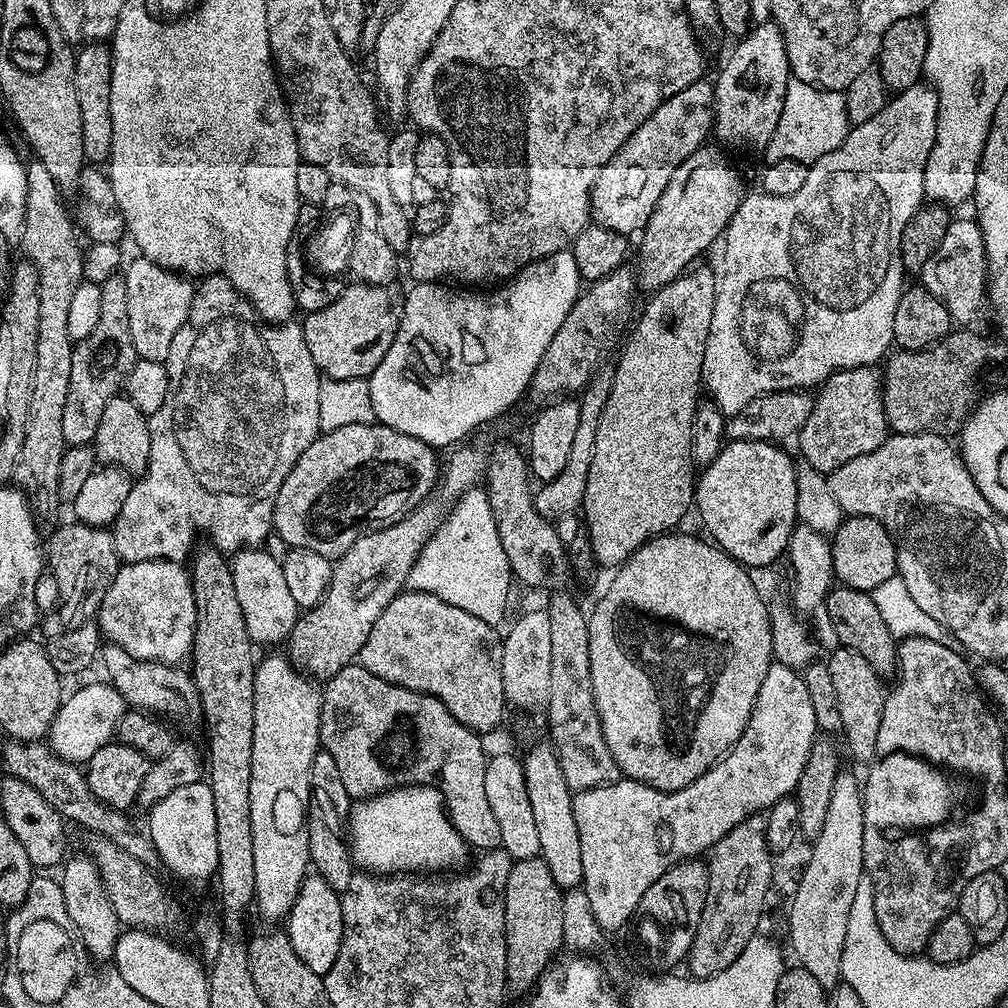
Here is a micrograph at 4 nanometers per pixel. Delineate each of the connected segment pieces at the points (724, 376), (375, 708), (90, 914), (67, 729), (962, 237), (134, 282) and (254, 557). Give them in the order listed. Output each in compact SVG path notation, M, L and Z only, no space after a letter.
M921 82L904 91L897 91L870 122L855 125L848 137L830 154L812 161L806 182L794 194L775 196L763 190L745 195L738 206L734 218L724 231L724 269L719 269L716 297L714 298L714 318L710 318L710 334L706 338L706 354L702 362L702 384L710 400L720 408L725 417L733 416L746 402L767 392L790 392L808 390L824 383L828 377L847 368L857 368L863 364L875 365L889 355L894 341L894 310L898 310L900 296L906 287L904 263L900 257L902 230L906 222L925 203L924 171L930 150L934 146L938 126L938 94L936 89Z
M358 662L347 664L345 668L338 670L338 674L334 674L334 678L330 678L323 685L320 698L320 742L323 751L328 752L330 758L334 758L334 762L338 762L338 774L342 774L342 786L346 786L349 797L367 798L377 796L380 792L386 792L390 788L410 784L431 785L435 781L444 796L444 806L448 809L448 817L451 818L458 834L462 834L464 841L473 849L491 850L500 847L500 835L498 834L498 822L494 818L494 810L490 810L490 802L486 799L486 770L484 769L486 751L484 752L484 744L480 740L483 739L466 726L462 726L462 722L458 722L458 718L454 718L454 714L450 714L450 710L446 710L446 706L442 706L442 702L438 698L386 682L382 678L370 674L370 670L366 670Z
M87 854L71 856L63 861L64 873L58 876L62 898L66 898L66 910L72 919L71 927L80 928L80 940L93 961L111 961L116 954L116 939L122 931L120 919L118 914L114 914L114 906L106 894L106 886L102 884L100 871L96 869L92 857Z
M110 683L88 684L85 688L78 689L73 696L63 697L58 714L48 731L47 743L63 760L83 765L90 758L94 758L94 754L98 754L102 746L113 743L116 727L120 725L125 711L126 703L122 694Z
M949 219L942 243L939 244L938 250L934 250L934 254L930 254L930 258L926 258L926 266L920 268L918 279L923 288L930 290L930 294L934 294L934 298L938 298L942 306L946 306L950 318L957 325L971 325L968 323L983 308L985 311L988 294L988 259L982 230L975 219Z
M141 256L135 259L129 266L127 263L123 275L127 288L130 334L139 359L163 363L170 354L174 334L182 330L182 322L186 322L190 314L194 284L189 277L162 268L152 260Z
M257 546L255 548L245 548L233 555L231 557L230 563L232 565L232 577L234 578L234 590L238 593L238 603L242 606L242 618L246 618L246 630L250 634L250 638L252 639L253 645L260 646L260 644L274 644L278 640L280 642L287 641L289 634L294 630L294 626L296 625L296 619L300 617L301 608L296 605L294 602L293 596L290 594L290 590L286 587L286 578L282 574L282 563L279 559L276 560L271 556L268 552L263 552L265 549L263 547Z

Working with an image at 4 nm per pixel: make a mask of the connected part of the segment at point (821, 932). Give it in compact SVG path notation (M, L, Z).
M841 770L830 793L830 807L822 834L811 841L812 853L800 872L792 905L788 908L788 936L792 939L795 958L814 974L827 990L841 983L840 959L846 946L846 922L850 905L858 890L858 882L865 876L862 834L864 833L864 797L862 784L848 770Z

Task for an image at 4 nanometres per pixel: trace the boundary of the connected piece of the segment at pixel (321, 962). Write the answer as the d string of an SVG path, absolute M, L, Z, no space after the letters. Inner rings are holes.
M315 874L305 876L298 890L298 898L286 917L286 931L290 938L290 946L294 946L294 954L298 954L314 974L324 977L330 966L334 966L334 958L338 958L343 929L340 893L326 883L326 878Z

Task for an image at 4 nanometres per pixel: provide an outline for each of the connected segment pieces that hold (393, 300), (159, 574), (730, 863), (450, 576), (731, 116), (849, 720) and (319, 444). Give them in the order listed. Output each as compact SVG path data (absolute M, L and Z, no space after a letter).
M352 282L341 287L338 298L324 310L309 312L303 317L302 327L310 358L314 358L316 369L329 380L359 380L371 376L382 362L390 342L400 325L402 311L401 293L396 293L388 284L361 284Z
M175 560L121 563L100 603L98 623L101 633L134 659L179 665L183 661L180 659L192 651L196 629L196 603L189 569Z
M760 814L738 822L738 826L707 853L706 906L702 906L702 918L686 961L693 977L710 976L725 970L757 935L756 927L772 888L772 859L774 853L768 847L766 819Z
M477 486L462 493L459 500L448 509L447 517L418 554L408 575L407 587L418 592L434 594L442 598L442 602L450 602L450 606L458 606L466 610L466 614L474 614L474 618L482 618L482 622L500 626L508 612L508 595L512 592L512 584L514 585L512 567L498 538L498 528L490 510L488 493L483 487Z
M773 19L755 25L748 35L735 41L736 49L728 56L724 69L714 76L716 107L714 109L714 136L724 146L728 144L760 144L767 146L774 130L778 130L778 118L782 118L782 106L786 102L786 86L790 79L788 54L784 35Z
M836 646L836 649L826 657L826 663L838 697L842 737L844 736L845 742L848 743L848 750L854 759L871 762L876 758L878 726L882 726L882 710L886 695L885 681L874 670L874 666L870 666L870 662L862 658L862 654L843 646Z
M379 422L321 431L316 441L306 446L298 462L294 462L294 470L286 474L286 482L282 482L274 498L272 527L275 535L280 535L288 548L305 548L314 550L314 554L339 558L358 538L404 519L433 495L442 471L441 457L436 456L439 456L437 449L426 442Z

